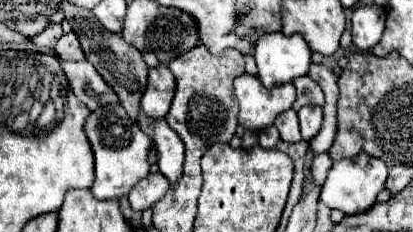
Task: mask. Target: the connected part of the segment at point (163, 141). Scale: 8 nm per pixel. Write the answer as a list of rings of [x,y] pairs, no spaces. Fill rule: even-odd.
[[[139,110],[137,122],[145,134],[151,134],[155,142],[155,150],[159,152],[159,170],[173,184],[183,170],[183,142],[175,130],[167,126],[163,118],[151,118],[143,110]]]

